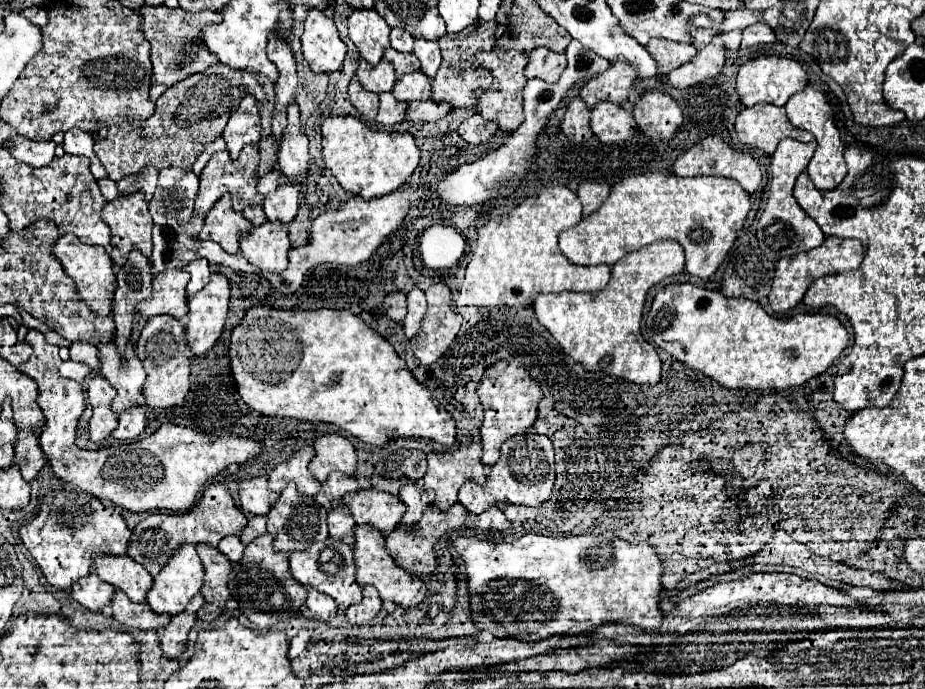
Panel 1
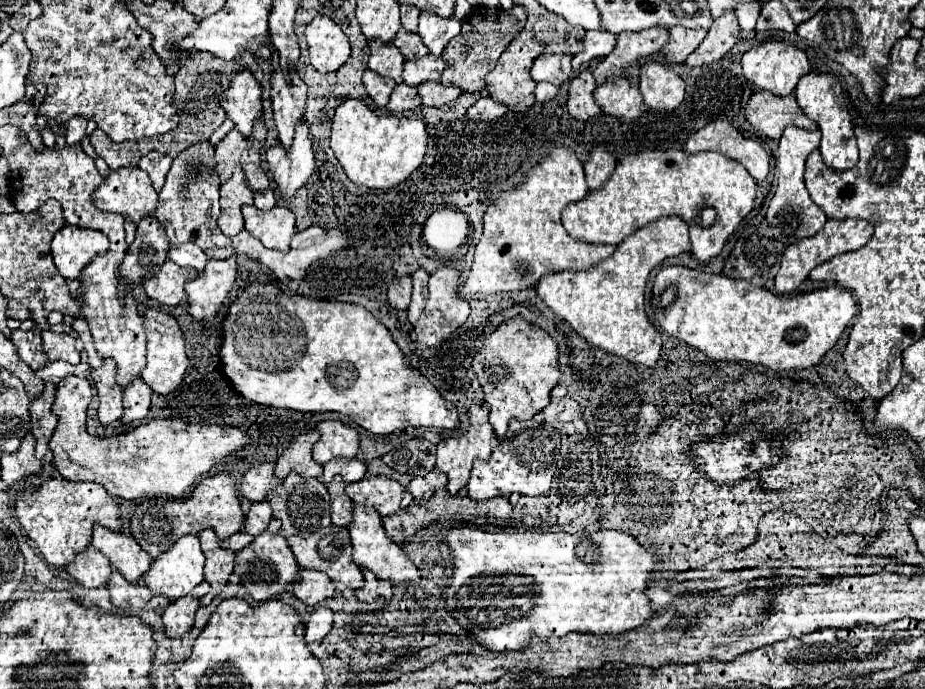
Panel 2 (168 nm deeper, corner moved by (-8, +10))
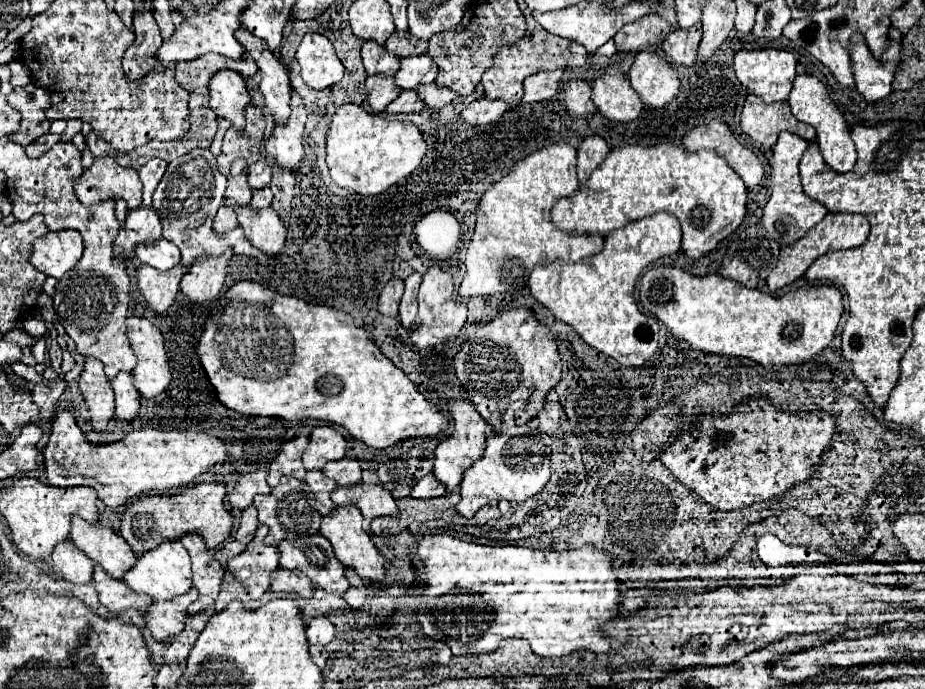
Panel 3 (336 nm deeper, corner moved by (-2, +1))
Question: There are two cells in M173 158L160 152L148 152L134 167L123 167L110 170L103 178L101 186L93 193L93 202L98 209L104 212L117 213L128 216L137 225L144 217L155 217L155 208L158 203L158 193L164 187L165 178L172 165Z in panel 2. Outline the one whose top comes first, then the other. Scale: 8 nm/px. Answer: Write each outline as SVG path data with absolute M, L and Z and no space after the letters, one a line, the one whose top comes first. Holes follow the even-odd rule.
M148 152L146 156L140 159L138 168L148 173L152 187L156 193L162 191L164 187L165 178L172 165L173 158L170 155L162 154L160 152Z
M137 165L110 170L93 193L93 202L98 209L128 216L137 225L144 217L155 217L158 193L148 173Z

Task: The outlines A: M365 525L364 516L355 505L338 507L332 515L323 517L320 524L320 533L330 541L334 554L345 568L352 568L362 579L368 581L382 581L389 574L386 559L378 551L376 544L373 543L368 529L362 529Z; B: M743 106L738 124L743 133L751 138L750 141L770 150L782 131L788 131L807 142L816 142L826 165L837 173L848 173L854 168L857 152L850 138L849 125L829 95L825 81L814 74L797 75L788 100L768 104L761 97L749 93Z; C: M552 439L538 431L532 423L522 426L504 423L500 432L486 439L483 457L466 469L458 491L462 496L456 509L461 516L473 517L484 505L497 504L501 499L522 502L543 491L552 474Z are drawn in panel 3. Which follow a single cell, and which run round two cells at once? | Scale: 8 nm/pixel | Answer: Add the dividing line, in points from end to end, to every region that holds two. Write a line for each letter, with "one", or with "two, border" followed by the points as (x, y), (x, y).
A: one
B: two, border (788, 100), (791, 112), (799, 120), (806, 122), (814, 129), (815, 141)
C: one

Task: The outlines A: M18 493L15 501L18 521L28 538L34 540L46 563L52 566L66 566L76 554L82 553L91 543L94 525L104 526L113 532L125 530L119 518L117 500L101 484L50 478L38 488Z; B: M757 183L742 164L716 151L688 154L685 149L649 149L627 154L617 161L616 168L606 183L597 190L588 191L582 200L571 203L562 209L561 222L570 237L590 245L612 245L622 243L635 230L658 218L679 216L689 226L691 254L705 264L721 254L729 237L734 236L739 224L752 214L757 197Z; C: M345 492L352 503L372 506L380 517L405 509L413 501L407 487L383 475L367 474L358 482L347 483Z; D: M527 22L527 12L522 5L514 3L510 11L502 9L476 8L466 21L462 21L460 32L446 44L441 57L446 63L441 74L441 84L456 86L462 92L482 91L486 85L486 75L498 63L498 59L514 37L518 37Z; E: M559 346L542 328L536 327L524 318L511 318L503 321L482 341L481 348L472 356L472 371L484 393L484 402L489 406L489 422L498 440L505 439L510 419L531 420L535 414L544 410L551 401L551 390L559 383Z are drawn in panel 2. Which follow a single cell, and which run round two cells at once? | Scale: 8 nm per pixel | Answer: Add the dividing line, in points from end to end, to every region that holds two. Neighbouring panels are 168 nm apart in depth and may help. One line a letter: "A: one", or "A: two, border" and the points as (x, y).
A: one
B: one
C: one
D: one
E: one

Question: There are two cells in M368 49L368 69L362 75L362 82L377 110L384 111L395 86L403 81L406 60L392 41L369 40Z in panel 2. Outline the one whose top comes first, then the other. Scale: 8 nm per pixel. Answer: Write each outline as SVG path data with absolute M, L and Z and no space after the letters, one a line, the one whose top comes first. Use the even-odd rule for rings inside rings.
M378 39L368 42L369 58L367 68L377 72L380 76L392 78L401 83L405 58L400 49L390 42L382 42Z
M367 69L362 75L362 82L368 97L377 106L377 110L384 111L395 86L397 86L397 81Z

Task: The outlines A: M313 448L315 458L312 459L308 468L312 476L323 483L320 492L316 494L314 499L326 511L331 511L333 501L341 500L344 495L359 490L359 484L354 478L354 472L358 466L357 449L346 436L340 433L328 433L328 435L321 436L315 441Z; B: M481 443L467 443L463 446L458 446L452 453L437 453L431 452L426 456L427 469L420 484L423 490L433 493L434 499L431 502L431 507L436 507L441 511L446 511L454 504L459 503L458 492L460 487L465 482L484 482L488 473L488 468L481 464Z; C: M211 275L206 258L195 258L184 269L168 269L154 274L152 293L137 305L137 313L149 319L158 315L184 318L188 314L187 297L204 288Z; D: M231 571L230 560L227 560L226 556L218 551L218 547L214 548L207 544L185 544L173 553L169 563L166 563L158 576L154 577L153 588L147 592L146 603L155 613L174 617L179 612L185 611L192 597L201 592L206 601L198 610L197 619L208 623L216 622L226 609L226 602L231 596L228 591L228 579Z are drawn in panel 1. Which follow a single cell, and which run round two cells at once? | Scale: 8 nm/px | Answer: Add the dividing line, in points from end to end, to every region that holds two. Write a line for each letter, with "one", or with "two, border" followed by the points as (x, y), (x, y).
A: two, border (353, 475), (339, 470), (332, 471), (324, 483)
B: one
C: two, border (182, 269), (190, 276), (185, 290), (187, 296)
D: two, border (195, 545), (194, 547), (204, 572), (201, 591)

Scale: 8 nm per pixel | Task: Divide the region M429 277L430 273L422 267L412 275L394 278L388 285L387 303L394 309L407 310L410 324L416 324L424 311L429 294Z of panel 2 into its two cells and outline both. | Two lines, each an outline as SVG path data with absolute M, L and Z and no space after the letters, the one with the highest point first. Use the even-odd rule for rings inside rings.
M424 267L418 268L414 274L411 275L413 282L411 302L407 309L407 318L410 324L416 324L420 314L424 311L428 299L428 279L430 273L424 270Z
M411 275L394 278L387 288L387 303L394 309L407 310L411 302L412 289Z

